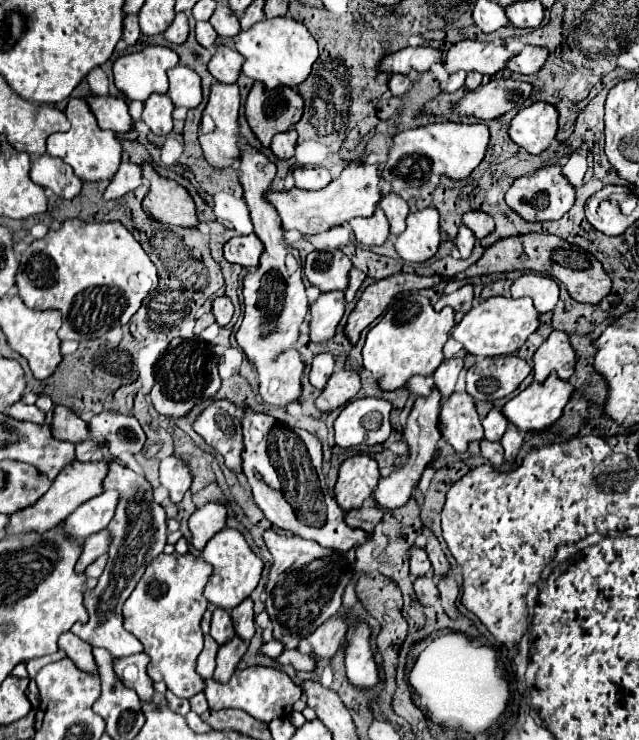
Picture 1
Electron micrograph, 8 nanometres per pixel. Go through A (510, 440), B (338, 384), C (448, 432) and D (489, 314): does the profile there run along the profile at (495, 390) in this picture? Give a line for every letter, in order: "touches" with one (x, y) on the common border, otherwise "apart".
A: apart
B: apart
C: touches (470, 396)
D: touches (496, 356)

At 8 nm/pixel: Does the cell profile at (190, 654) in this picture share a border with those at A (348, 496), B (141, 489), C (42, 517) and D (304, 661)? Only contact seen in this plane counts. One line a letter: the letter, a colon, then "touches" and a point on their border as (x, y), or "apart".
A: apart
B: touches (128, 597)
C: apart
D: apart

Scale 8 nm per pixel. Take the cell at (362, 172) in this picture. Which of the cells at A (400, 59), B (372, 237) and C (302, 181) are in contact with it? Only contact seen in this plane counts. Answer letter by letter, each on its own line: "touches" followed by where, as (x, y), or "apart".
A: apart
B: touches (363, 216)
C: touches (312, 190)

